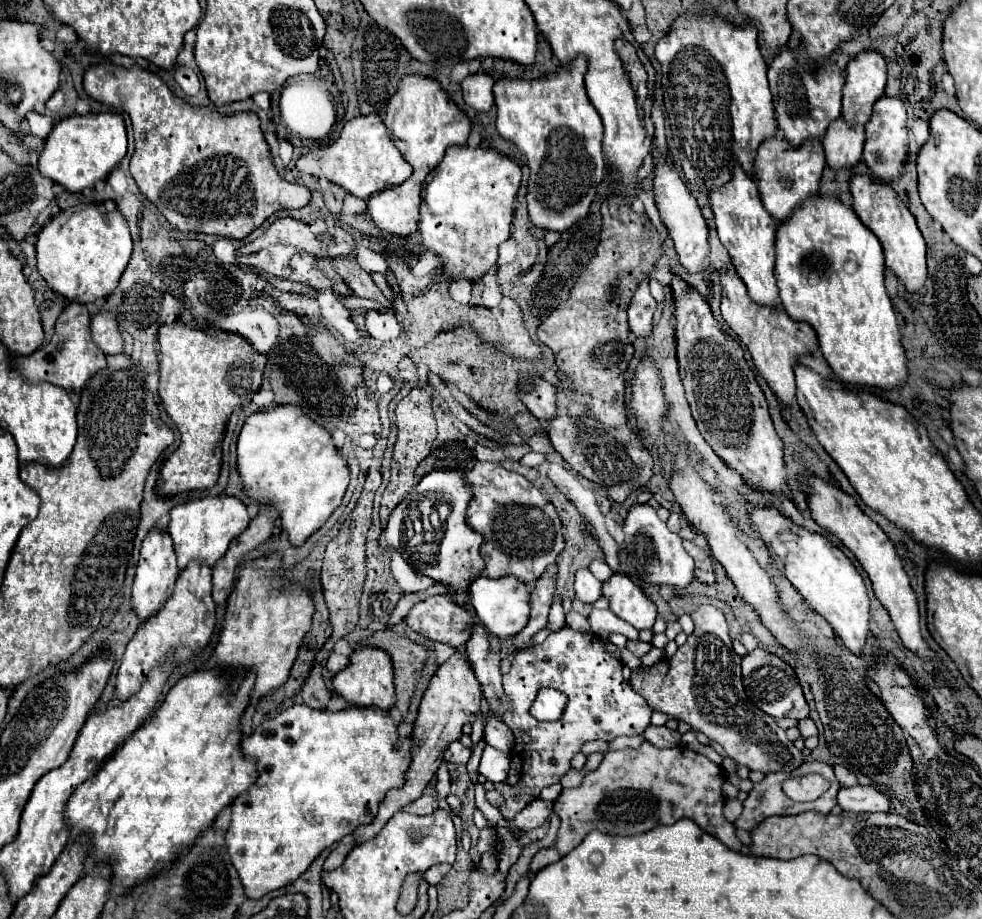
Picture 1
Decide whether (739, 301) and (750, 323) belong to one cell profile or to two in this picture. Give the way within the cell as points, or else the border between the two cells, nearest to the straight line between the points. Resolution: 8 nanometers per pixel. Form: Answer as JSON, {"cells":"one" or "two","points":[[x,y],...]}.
{"cells":"one","points":[[738,313]]}

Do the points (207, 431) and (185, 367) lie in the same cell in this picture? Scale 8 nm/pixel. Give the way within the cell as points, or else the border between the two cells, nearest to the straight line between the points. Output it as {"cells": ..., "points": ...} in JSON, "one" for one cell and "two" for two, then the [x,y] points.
{"cells":"one","points":[[209,429],[208,404],[204,397]]}

